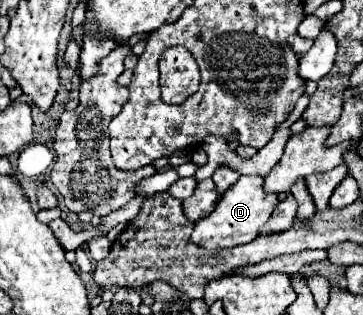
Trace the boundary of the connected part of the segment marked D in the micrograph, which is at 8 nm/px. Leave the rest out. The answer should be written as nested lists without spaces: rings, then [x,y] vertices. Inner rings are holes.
[[[240,177],[214,205],[214,211],[206,217],[200,217],[194,225],[192,243],[204,247],[208,251],[216,251],[222,247],[236,247],[242,243],[250,243],[258,237],[260,227],[270,219],[274,207],[278,203],[278,195],[266,193],[262,189],[262,177]]]

